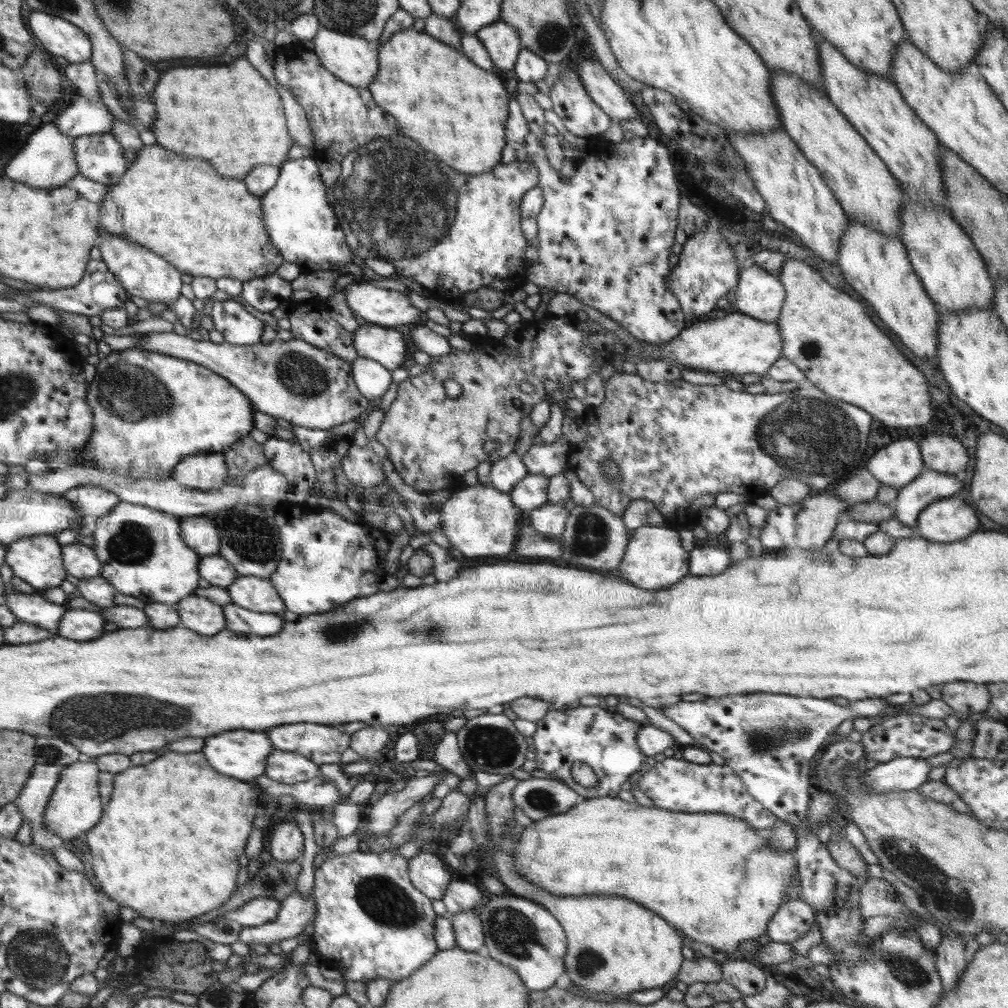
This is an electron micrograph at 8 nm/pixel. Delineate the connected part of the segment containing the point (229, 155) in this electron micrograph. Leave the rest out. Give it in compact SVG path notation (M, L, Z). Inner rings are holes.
M242 58L236 60L232 66L212 64L212 68L190 66L168 70L154 90L158 116L155 123L146 129L154 134L156 143L162 148L188 157L204 158L220 176L226 178L244 179L259 165L282 166L294 141L286 132L286 118L279 92L268 84L254 66L251 61Z

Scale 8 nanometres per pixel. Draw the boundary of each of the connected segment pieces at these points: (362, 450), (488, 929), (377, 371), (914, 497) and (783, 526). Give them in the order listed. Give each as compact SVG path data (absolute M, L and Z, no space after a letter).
M353 444L342 459L344 474L358 487L371 489L385 481L381 458L367 444L359 447Z
M514 894L493 896L486 899L479 917L486 956L515 970L528 990L550 988L564 974L563 959L568 952L566 935L559 921L541 904Z
M358 356L354 360L353 369L355 384L367 399L379 401L392 384L392 372L370 358Z
M926 468L913 482L899 489L898 496L892 504L895 509L893 518L913 528L911 537L918 538L919 512L933 500L960 496L960 488L963 487L964 481L960 482L956 476Z
M817 493L806 496L796 504L778 504L775 509L767 512L766 522L760 532L760 542L766 550L788 547L818 551L833 537L834 527L844 519L844 512L849 506L836 495Z

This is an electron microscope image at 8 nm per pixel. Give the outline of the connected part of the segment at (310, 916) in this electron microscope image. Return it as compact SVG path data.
M296 891L281 902L276 918L260 926L243 927L239 934L240 942L245 945L274 945L286 938L294 938L302 933L304 927L313 926L317 915L313 893L308 897Z

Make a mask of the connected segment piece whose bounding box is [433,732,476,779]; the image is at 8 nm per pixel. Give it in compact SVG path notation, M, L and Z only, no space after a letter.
M446 732L439 740L439 743L433 750L433 760L436 764L450 773L456 779L464 778L468 775L476 775L468 765L465 764L464 757L461 755L456 732Z

